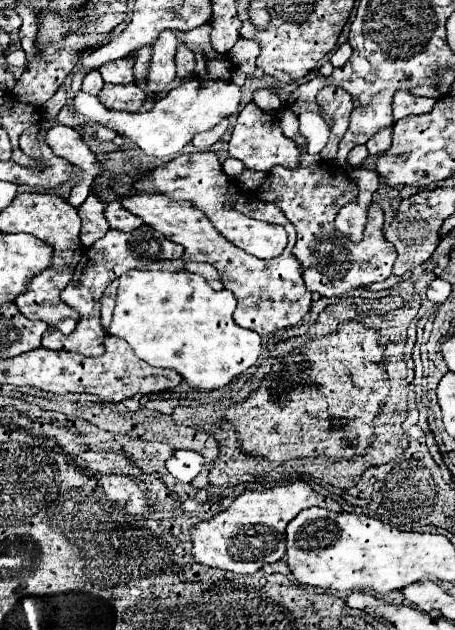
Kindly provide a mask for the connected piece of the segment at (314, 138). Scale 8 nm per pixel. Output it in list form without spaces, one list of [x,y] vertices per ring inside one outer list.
[[[299,113],[297,115],[301,125],[301,135],[307,137],[307,153],[321,153],[329,139],[329,127],[319,113]]]

